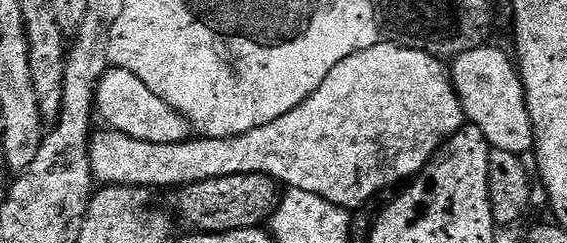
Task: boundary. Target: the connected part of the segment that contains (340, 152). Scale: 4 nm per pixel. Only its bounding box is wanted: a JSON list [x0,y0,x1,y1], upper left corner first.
[89,41,467,207]

